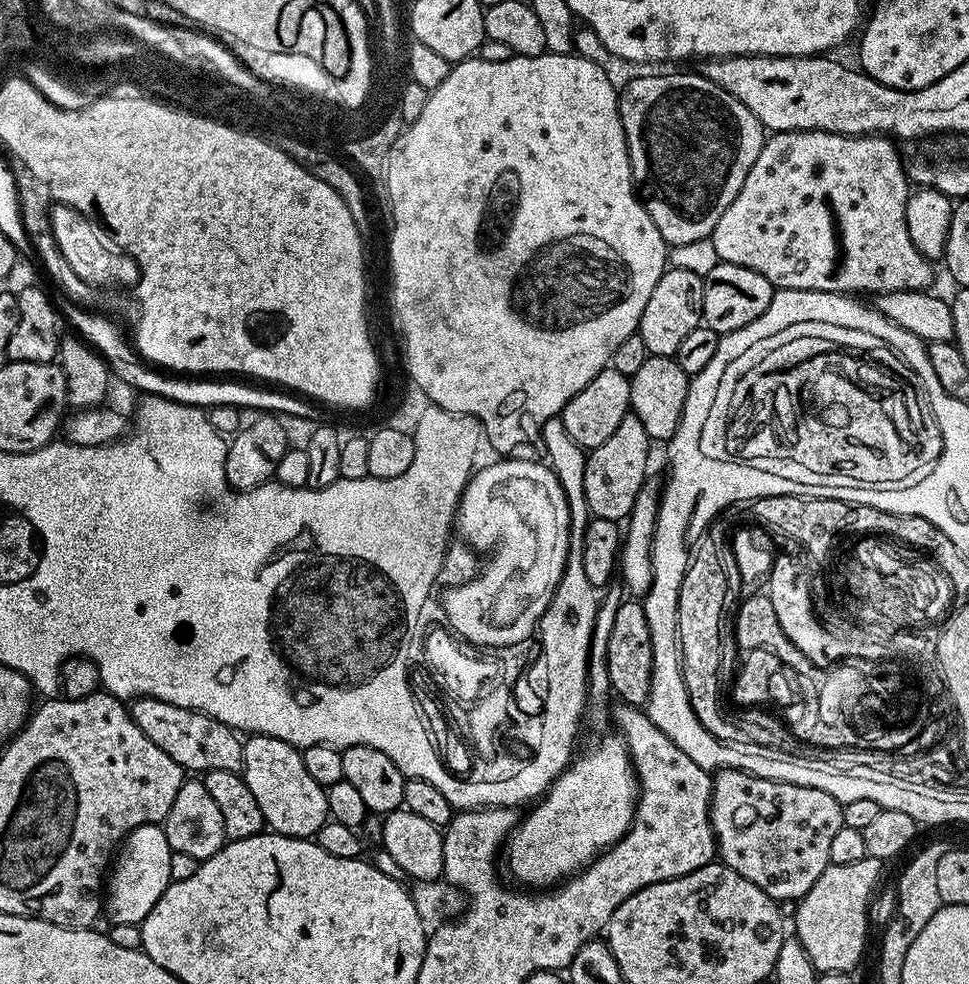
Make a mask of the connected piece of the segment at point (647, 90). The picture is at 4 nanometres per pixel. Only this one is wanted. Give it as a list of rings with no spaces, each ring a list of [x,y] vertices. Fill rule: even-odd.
[[[692,70],[692,72],[668,72],[665,76],[636,76],[625,88],[619,89],[618,95],[620,98],[620,117],[624,127],[624,137],[628,143],[628,157],[632,167],[632,183],[644,209],[650,214],[654,226],[658,226],[664,243],[671,246],[709,239],[718,218],[722,218],[722,214],[726,214],[726,206],[730,206],[730,202],[734,202],[738,190],[742,190],[742,182],[746,182],[746,174],[750,174],[750,166],[754,166],[754,162],[764,145],[766,129],[758,122],[758,118],[754,118],[754,114],[750,114],[750,110],[746,110],[746,106],[742,106],[742,102],[738,102],[738,98],[734,98],[734,94],[722,90],[722,86],[714,86],[714,82],[710,82],[696,70]]]

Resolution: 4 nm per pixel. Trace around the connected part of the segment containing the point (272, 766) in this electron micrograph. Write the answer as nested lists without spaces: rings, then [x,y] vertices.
[[[249,735],[244,740],[243,778],[254,794],[265,825],[279,836],[315,837],[318,829],[330,819],[327,791],[310,778],[301,749],[269,736]]]

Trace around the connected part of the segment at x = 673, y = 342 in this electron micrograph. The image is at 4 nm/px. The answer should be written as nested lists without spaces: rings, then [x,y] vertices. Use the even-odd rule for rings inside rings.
[[[669,267],[658,278],[658,286],[646,301],[646,310],[642,310],[642,318],[638,335],[642,342],[646,342],[649,356],[675,357],[678,346],[695,330],[701,327],[704,315],[702,314],[702,294],[704,293],[704,277],[690,274],[690,270],[678,270]]]

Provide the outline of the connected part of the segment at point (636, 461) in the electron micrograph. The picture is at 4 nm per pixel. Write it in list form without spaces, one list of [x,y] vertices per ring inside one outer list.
[[[628,411],[626,418],[622,418],[622,423],[614,429],[614,434],[610,434],[610,438],[602,442],[602,446],[587,453],[582,489],[592,516],[617,522],[627,521],[634,506],[634,498],[638,498],[638,490],[642,490],[649,475],[648,447],[650,441],[646,426],[642,426],[641,420]]]

